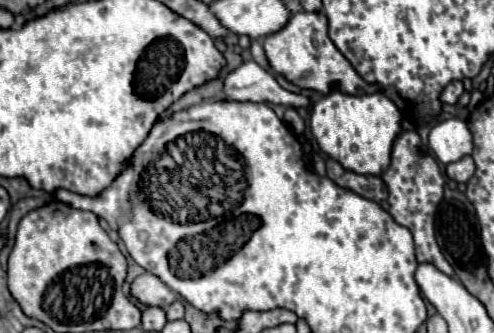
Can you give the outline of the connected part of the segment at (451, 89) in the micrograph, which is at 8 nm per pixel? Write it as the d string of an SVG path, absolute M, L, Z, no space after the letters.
M451 81L439 95L441 103L449 103L449 105L455 105L455 101L459 99L459 95L463 93L463 83L461 81Z

